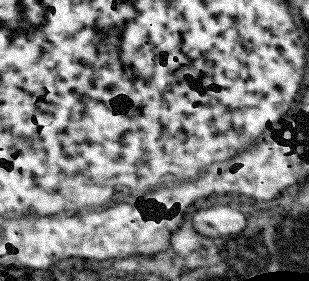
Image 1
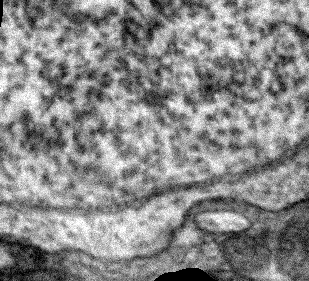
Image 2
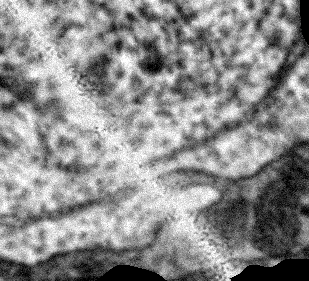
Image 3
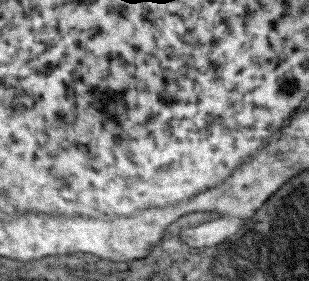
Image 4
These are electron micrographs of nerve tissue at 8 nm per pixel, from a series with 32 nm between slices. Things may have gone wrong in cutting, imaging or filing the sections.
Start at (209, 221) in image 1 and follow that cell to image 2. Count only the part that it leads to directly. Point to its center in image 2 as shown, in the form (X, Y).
(219, 222)

